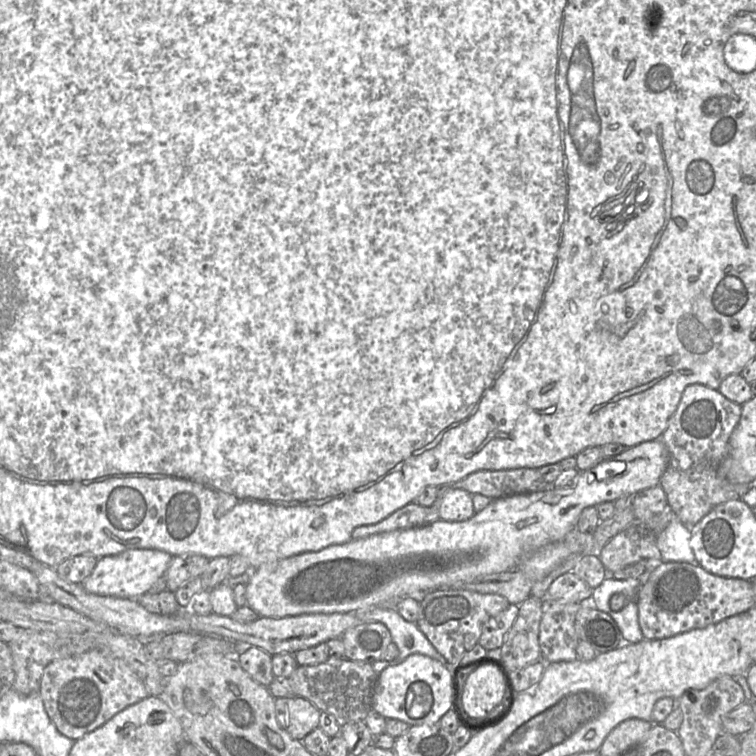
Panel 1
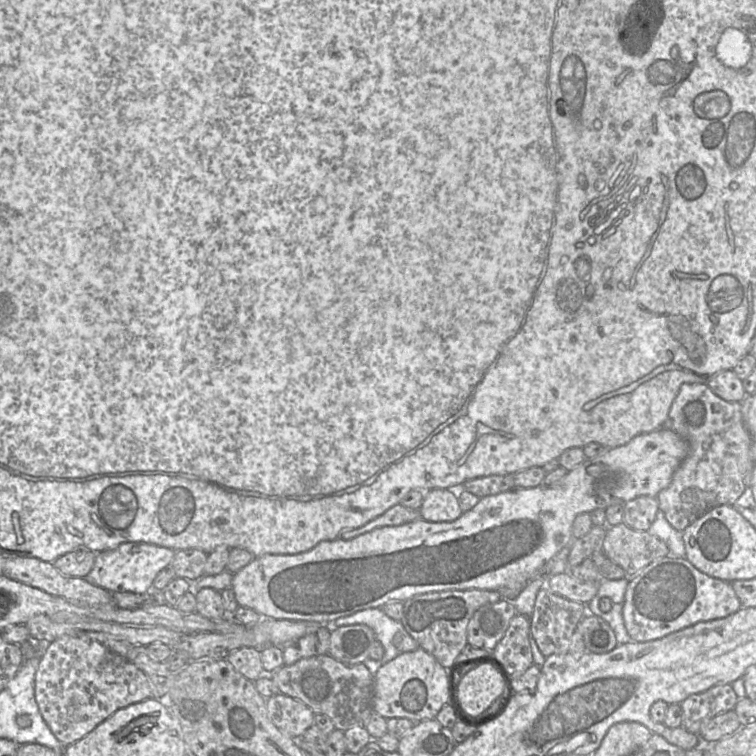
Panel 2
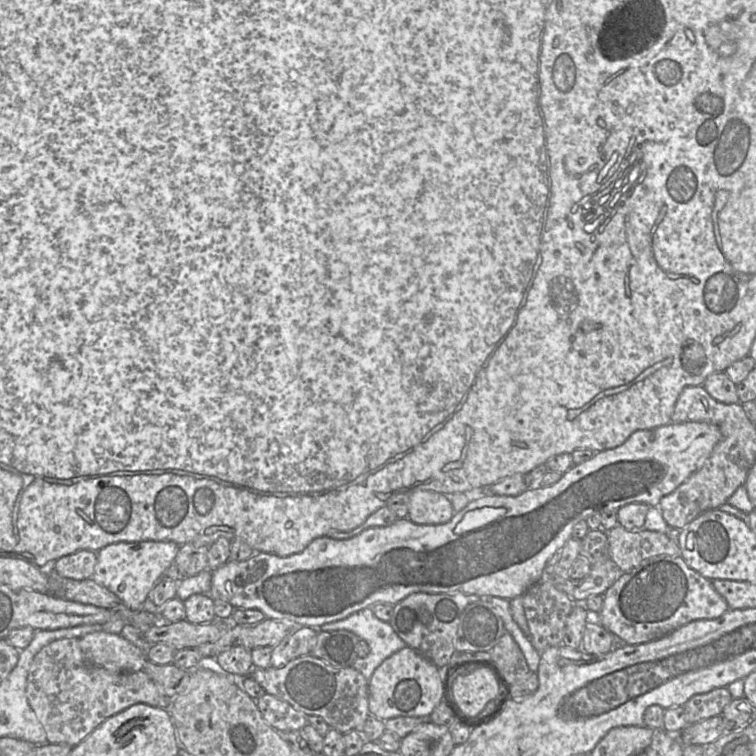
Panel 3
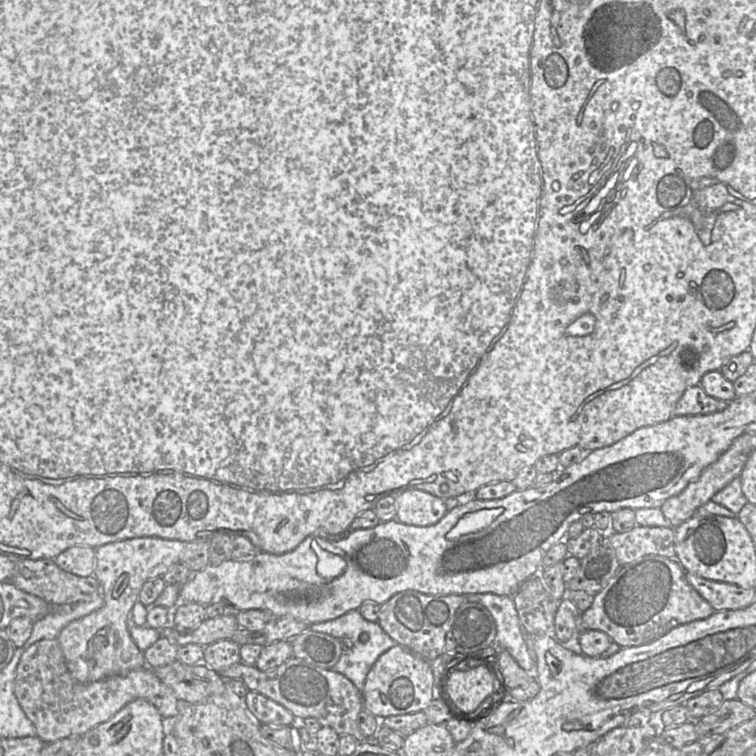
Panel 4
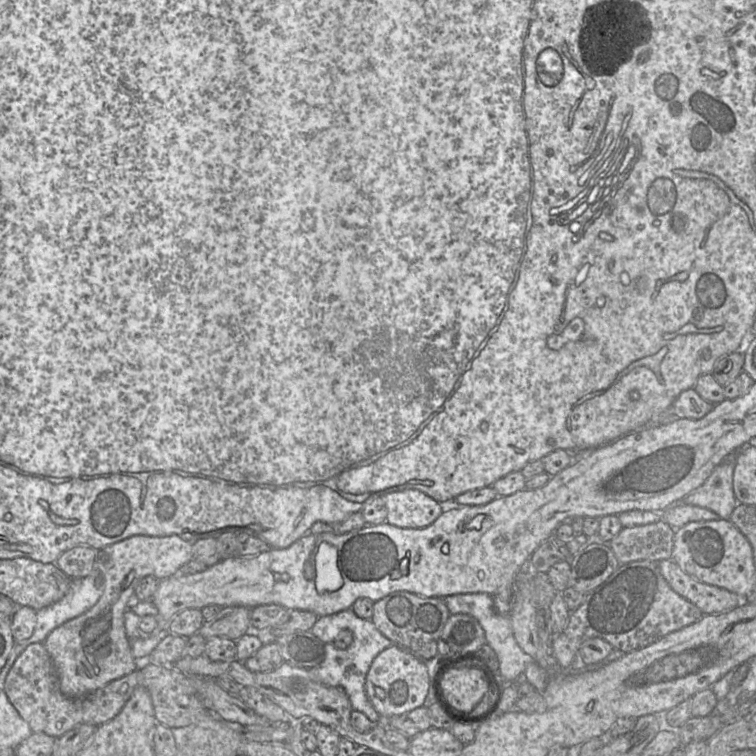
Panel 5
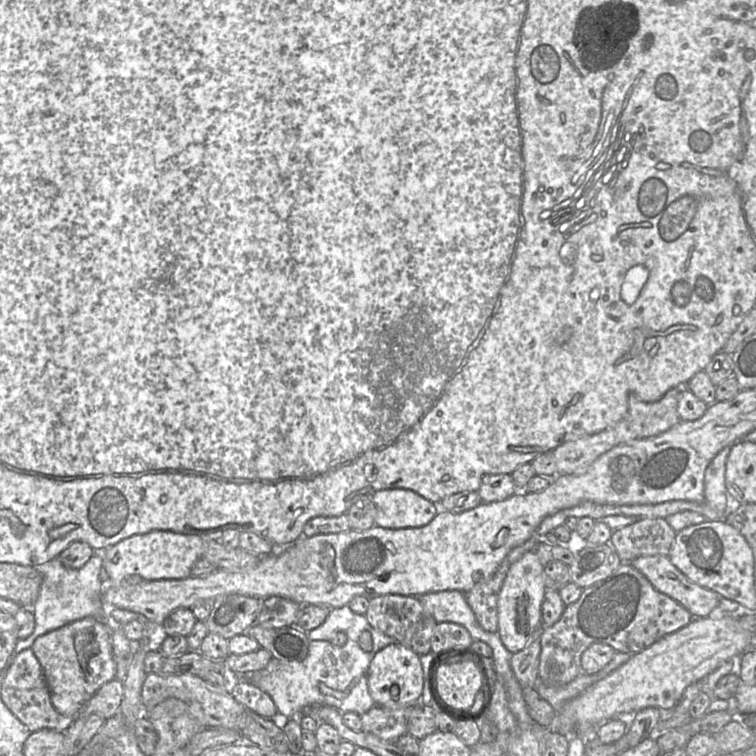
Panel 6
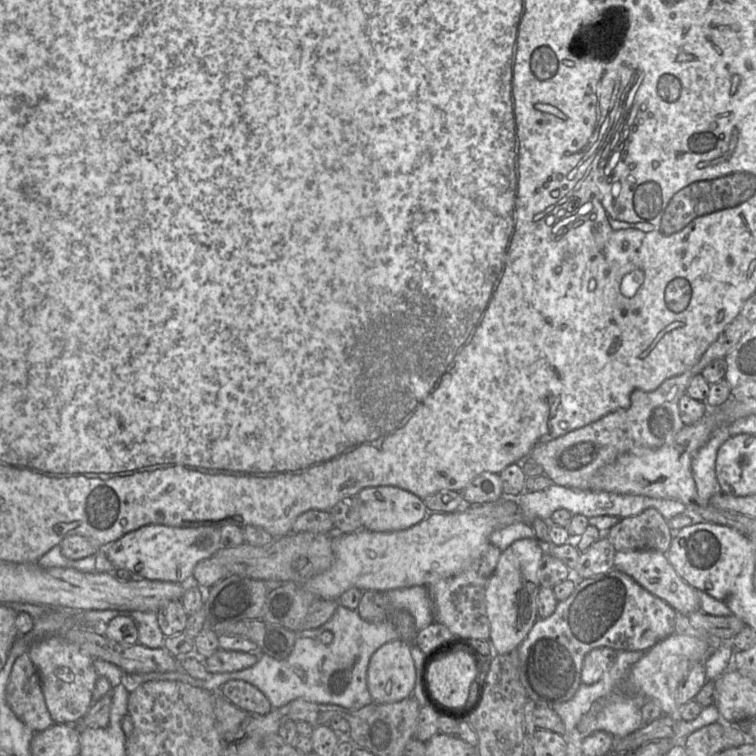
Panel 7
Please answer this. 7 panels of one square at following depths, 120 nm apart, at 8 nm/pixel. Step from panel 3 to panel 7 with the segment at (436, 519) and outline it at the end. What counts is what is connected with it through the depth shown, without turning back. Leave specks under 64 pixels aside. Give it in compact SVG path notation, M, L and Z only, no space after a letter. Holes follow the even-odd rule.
M374 486L362 489L357 495L360 500L361 529L376 532L405 530L421 522L428 515L424 501L417 495L396 486Z

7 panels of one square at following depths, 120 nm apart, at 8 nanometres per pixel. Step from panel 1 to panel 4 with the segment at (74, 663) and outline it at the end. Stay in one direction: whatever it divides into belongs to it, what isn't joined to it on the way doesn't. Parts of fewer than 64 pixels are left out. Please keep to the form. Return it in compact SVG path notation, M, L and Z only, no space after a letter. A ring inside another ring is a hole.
M43 639L35 642L22 654L17 665L14 680L14 694L28 719L34 724L37 736L44 743L51 743L71 735L84 735L86 732L111 719L129 702L143 698L152 703L160 715L175 718L178 714L178 699L148 666L91 683L80 683L69 673L63 652L57 639Z

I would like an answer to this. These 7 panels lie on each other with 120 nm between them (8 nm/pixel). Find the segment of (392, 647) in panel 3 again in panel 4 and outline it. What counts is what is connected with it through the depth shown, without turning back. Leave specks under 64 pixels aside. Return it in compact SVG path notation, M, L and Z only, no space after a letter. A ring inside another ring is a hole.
M352 610L346 614L325 622L314 623L311 631L329 634L335 638L349 638L353 642L351 650L345 650L333 670L346 676L361 692L363 691L366 676L378 657L392 648L399 645L379 625L378 622L366 620L358 610Z

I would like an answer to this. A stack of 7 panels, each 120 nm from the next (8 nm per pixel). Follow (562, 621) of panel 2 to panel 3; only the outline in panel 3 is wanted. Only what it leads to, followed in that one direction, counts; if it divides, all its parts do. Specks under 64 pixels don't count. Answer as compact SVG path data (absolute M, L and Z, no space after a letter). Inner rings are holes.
M546 576L522 595L532 644L540 654L549 647L562 645L566 621L575 604Z

